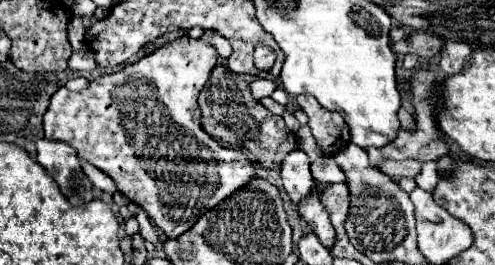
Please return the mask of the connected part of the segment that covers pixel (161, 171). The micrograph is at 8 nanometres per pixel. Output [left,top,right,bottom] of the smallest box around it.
[44,38,256,238]

